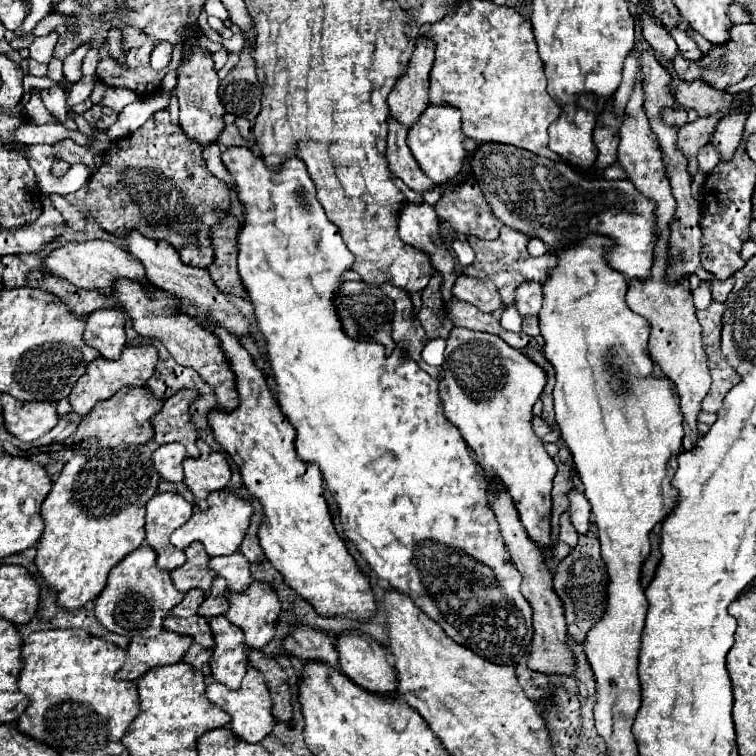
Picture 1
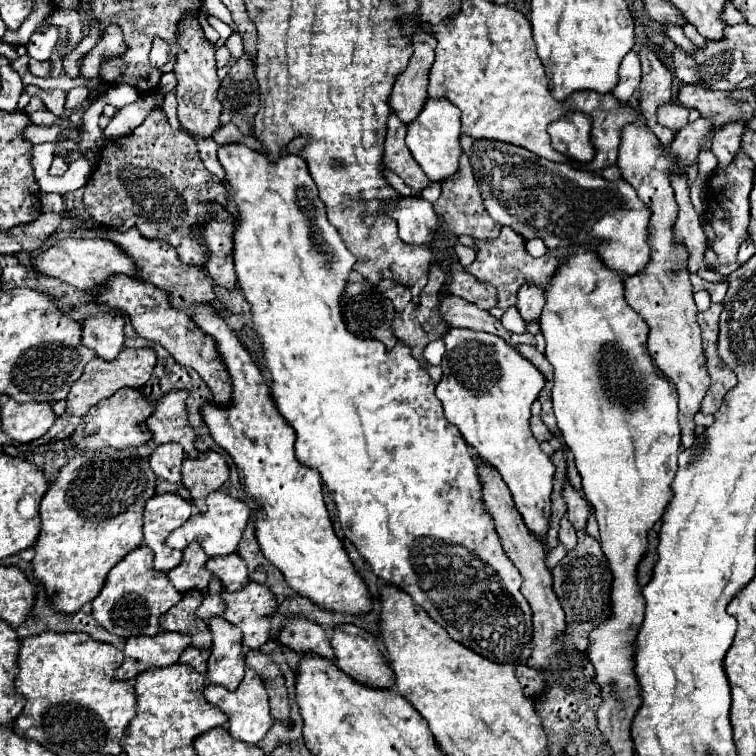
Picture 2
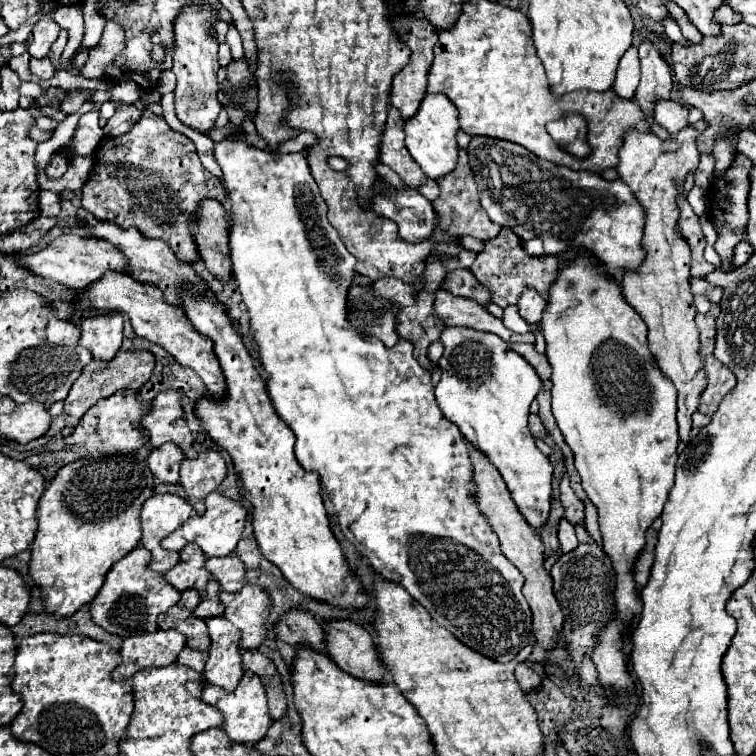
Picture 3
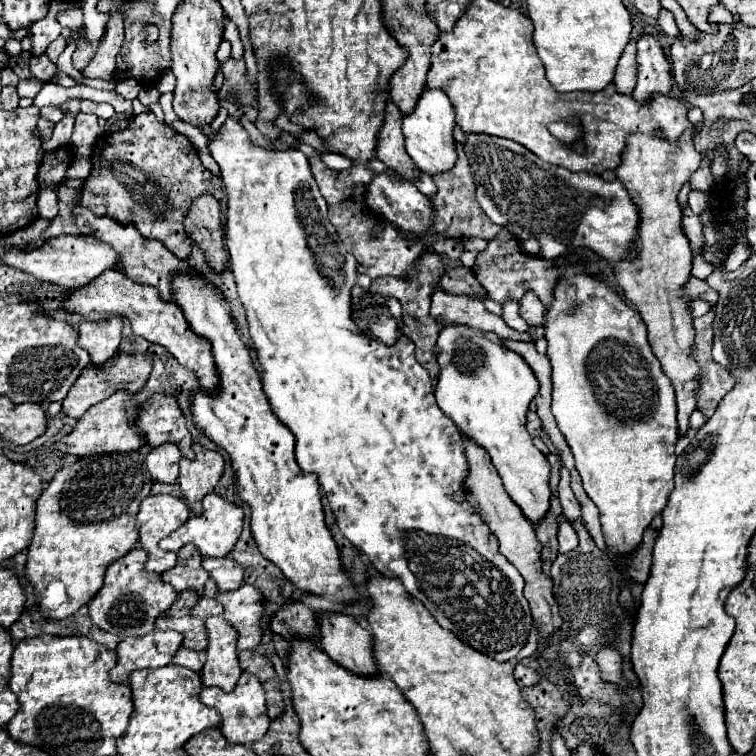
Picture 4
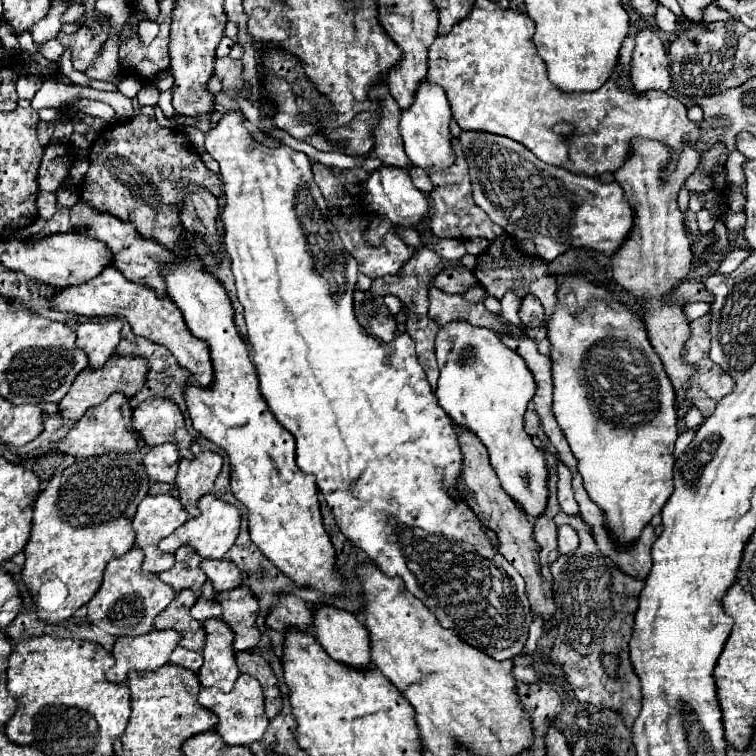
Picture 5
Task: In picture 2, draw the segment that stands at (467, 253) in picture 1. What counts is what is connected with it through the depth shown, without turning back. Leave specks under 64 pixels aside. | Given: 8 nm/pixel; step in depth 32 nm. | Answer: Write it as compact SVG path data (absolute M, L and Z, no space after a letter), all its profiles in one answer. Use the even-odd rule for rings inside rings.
M456 244L456 246L454 246L454 250L456 250L456 258L458 258L458 262L460 262L460 266L462 266L462 268L470 266L470 264L474 262L474 258L476 258L476 252L474 252L472 248L462 246L462 244Z

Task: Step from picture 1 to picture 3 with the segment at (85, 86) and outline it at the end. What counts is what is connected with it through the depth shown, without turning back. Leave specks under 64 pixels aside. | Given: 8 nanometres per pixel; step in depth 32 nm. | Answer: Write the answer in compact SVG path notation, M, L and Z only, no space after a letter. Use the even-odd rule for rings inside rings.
M74 94L74 96L70 96L68 100L64 100L60 108L62 108L62 112L64 112L64 114L70 114L70 112L72 112L72 114L76 114L76 112L80 110L80 106L82 106L82 102L84 102L84 100L86 100L86 98L84 98L82 94Z

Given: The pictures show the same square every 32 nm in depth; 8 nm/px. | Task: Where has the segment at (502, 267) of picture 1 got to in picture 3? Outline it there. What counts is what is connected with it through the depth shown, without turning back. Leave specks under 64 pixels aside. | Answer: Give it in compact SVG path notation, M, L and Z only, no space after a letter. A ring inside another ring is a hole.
M506 228L506 232L502 230L496 238L486 242L484 250L476 256L474 264L470 266L470 272L490 290L494 304L504 308L510 302L518 300L522 290L526 290L526 288L534 288L548 302L550 286L554 284L554 280L558 276L558 260L554 256L534 258L534 256L526 254L522 248L522 240L518 236L514 236L512 232L508 232L508 228Z

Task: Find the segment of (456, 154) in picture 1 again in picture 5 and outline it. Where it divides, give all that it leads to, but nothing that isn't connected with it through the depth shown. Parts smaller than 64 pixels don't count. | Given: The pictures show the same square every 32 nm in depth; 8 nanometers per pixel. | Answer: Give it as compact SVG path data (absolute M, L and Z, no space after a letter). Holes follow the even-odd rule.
M424 78L414 94L414 102L410 104L410 108L402 110L400 124L398 124L400 136L404 140L406 156L412 160L414 166L444 170L454 162L454 152L450 146L450 130L448 130L450 118L452 118L452 112L448 108L444 90L438 84L432 84L430 80Z

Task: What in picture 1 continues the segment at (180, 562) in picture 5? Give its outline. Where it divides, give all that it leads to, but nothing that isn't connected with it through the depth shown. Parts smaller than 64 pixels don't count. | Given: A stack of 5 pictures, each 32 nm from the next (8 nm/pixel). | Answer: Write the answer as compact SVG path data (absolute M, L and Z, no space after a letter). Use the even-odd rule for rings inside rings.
M192 542L184 550L184 554L186 554L186 562L170 572L176 590L188 592L192 588L202 588L208 594L208 588L212 584L212 578L216 576L208 568L210 556L204 552L204 546L200 542Z

